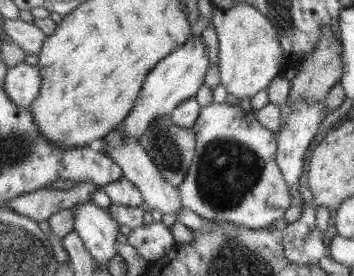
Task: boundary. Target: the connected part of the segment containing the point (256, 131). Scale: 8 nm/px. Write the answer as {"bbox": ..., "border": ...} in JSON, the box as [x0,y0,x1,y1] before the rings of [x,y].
{"bbox":[178,102,316,233],"border":[[[212,102],[206,107],[200,108],[200,113],[192,127],[196,138],[195,154],[192,163],[186,172],[182,185],[178,187],[182,205],[190,211],[194,211],[214,222],[228,222],[250,229],[262,229],[273,225],[277,219],[284,218],[285,211],[293,204],[301,205],[302,229],[310,233],[316,228],[316,217],[314,217],[314,206],[302,201],[295,203],[290,196],[290,189],[284,181],[283,173],[278,167],[275,155],[277,154],[276,134],[266,129],[256,119],[257,112],[254,109],[244,110],[238,105],[229,103]]]}

